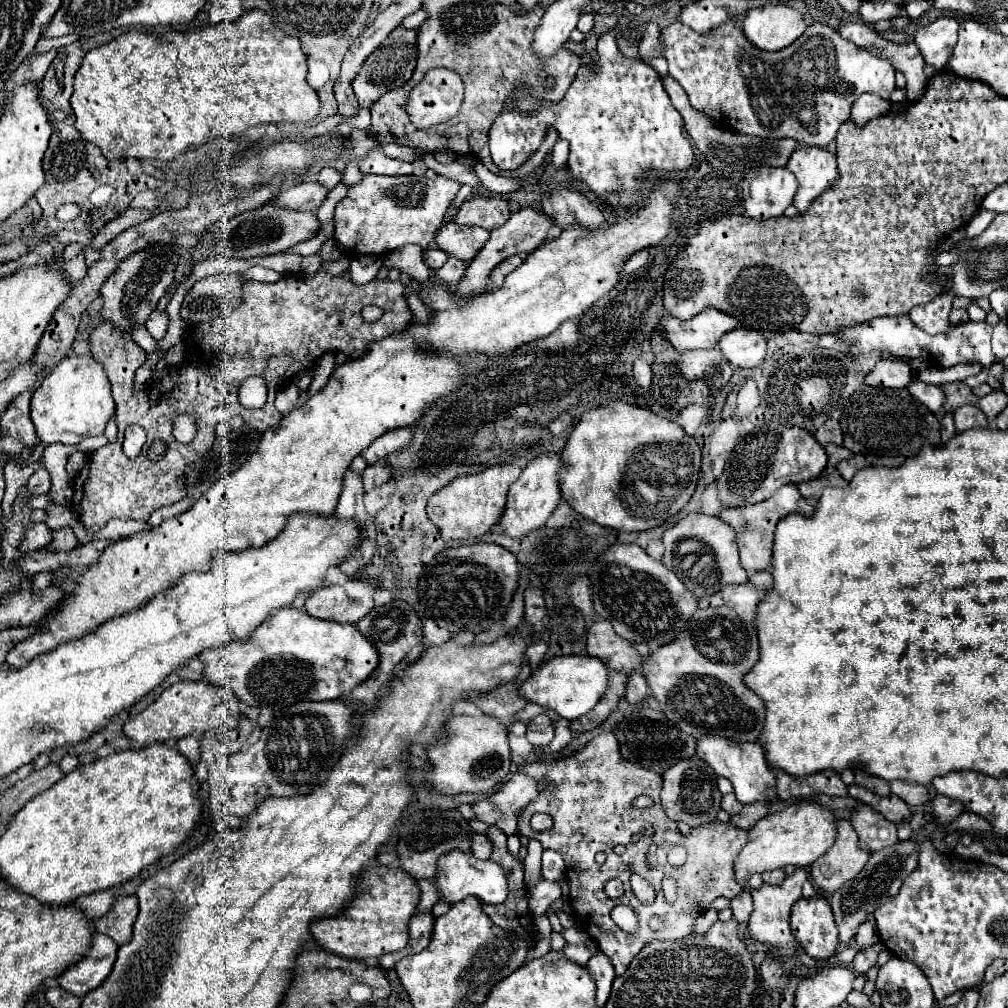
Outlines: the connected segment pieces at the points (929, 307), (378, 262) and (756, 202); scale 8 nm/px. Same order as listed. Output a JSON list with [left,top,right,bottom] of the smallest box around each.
[[909,291,953,335],[349,255,383,285],[741,167,797,219]]

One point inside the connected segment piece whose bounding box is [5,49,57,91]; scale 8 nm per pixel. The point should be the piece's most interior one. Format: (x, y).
(36, 65)

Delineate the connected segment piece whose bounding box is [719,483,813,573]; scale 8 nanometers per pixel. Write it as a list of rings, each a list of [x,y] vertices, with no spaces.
[[[789,483],[781,487],[771,499],[761,501],[757,505],[749,507],[723,507],[719,513],[719,519],[723,519],[727,525],[731,525],[737,533],[737,545],[739,545],[739,555],[741,555],[741,567],[747,573],[757,573],[765,571],[771,565],[771,555],[773,555],[773,533],[781,517],[789,513],[801,513],[801,515],[813,515],[813,507],[801,497],[797,491],[797,485]]]

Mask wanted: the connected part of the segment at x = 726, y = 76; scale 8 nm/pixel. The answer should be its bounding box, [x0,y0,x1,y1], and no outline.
[661,15,895,145]

